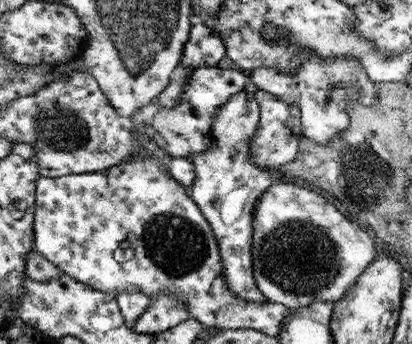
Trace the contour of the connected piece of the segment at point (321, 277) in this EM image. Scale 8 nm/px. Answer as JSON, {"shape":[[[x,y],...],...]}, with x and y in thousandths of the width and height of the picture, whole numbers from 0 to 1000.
{"shape":[[[726,526],[660,535],[629,576],[612,741],[621,741],[621,823],[631,823],[641,863],[650,858],[648,875],[723,898],[762,878],[835,869],[845,837],[913,753],[893,677]]]}

